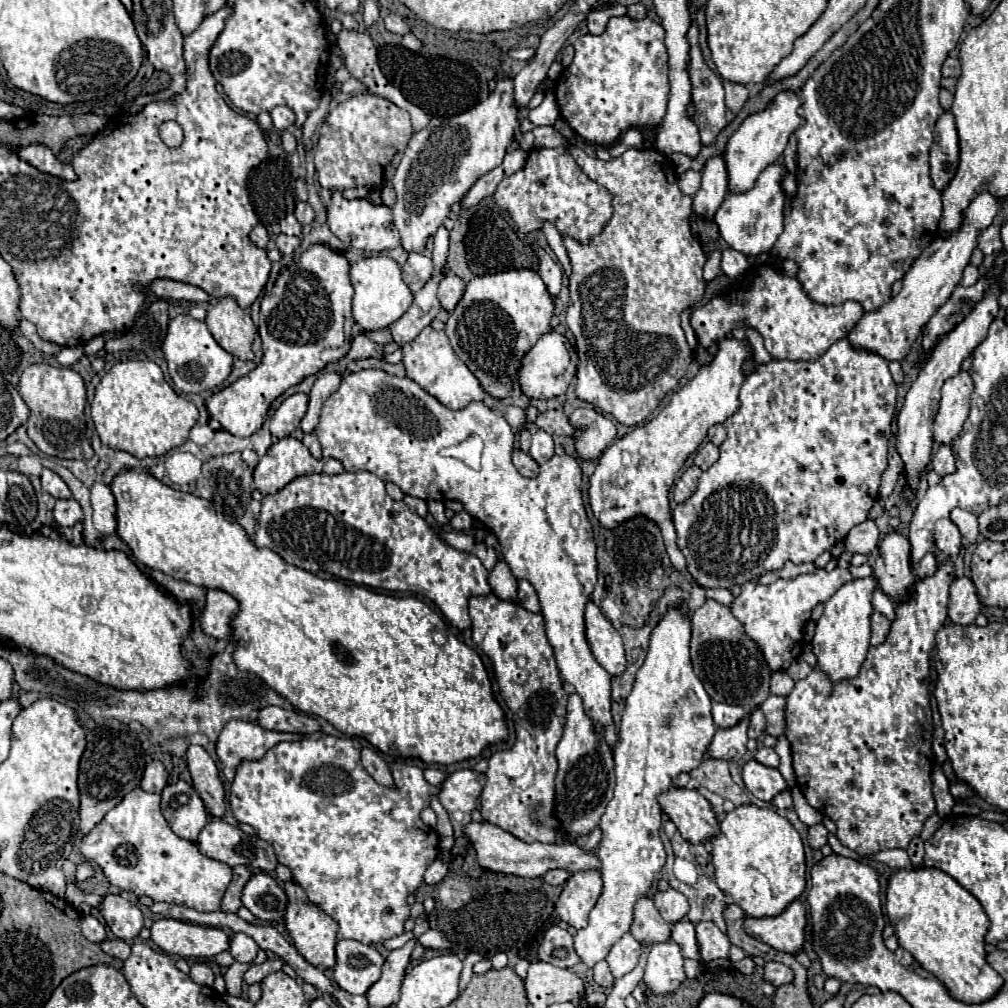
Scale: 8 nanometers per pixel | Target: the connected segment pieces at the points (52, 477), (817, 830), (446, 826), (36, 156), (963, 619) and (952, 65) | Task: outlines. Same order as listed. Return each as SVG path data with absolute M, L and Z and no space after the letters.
M44 468L44 472L42 472L40 478L42 478L42 490L44 492L52 494L54 498L72 498L70 488L64 484L64 480L56 472Z
M814 824L810 826L810 832L808 832L808 844L810 848L814 850L820 850L828 840L828 830L824 828L824 824Z
M433 795L430 801L430 807L434 810L437 816L437 825L436 825L436 832L439 837L449 837L453 836L454 829L452 823L449 819L449 816L444 809L444 807L440 804L438 797Z
M32 144L32 146L26 146L26 148L20 148L18 150L18 156L22 160L26 160L28 164L36 166L40 172L46 172L46 174L52 174L52 176L58 176L62 180L76 180L76 174L72 170L70 164L62 164L54 152L44 146L44 144Z
M956 578L950 586L950 606L948 616L954 624L972 624L980 612L980 600L974 592L974 584L970 578Z
M956 46L956 48L950 52L950 56L946 58L946 62L944 62L944 66L942 66L942 74L944 74L944 76L952 76L952 78L958 78L958 76L960 76L960 58L958 58L958 52L960 52L960 48Z

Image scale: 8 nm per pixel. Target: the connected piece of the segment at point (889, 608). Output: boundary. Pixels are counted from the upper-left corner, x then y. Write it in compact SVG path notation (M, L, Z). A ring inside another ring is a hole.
M876 588L876 590L872 592L872 606L874 606L874 610L878 610L880 614L884 614L888 620L894 620L894 602L892 602L880 588Z

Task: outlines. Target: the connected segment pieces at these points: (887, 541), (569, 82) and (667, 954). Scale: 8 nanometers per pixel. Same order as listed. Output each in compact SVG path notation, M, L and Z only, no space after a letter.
M892 530L880 542L880 554L874 564L874 576L878 586L894 600L904 600L906 592L914 584L914 574L910 566L910 542L900 532Z
M612 16L600 36L584 34L574 42L574 60L570 68L562 70L556 82L556 102L562 118L584 140L600 146L610 146L628 128L650 128L658 132L662 116L666 116L666 100L670 96L668 56L664 46L664 28L652 18L632 20L628 16Z
M672 940L654 944L648 954L648 964L644 972L644 986L654 994L672 994L686 978L684 958L678 944Z

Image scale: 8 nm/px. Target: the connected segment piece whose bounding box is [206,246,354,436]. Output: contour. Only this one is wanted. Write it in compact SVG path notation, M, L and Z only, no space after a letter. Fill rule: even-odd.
M312 246L294 264L280 272L272 292L262 298L258 326L262 338L262 362L252 372L206 400L210 418L218 420L222 430L234 436L252 436L262 428L270 404L280 394L348 354L350 326L354 324L354 288L348 270L348 260L340 252L326 246Z

